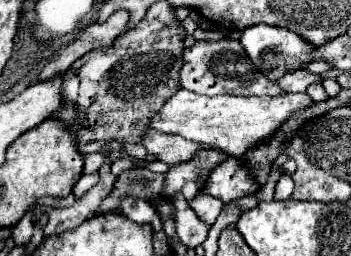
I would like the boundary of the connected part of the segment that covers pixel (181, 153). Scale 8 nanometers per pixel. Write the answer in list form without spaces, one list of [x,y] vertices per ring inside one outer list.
[[[148,130],[140,144],[146,148],[148,154],[156,156],[158,160],[166,162],[166,164],[176,164],[176,162],[186,162],[190,160],[198,150],[202,148],[212,148],[212,146],[204,146],[204,144],[196,144],[196,142],[188,142],[180,136],[166,136],[162,132],[156,130]]]

